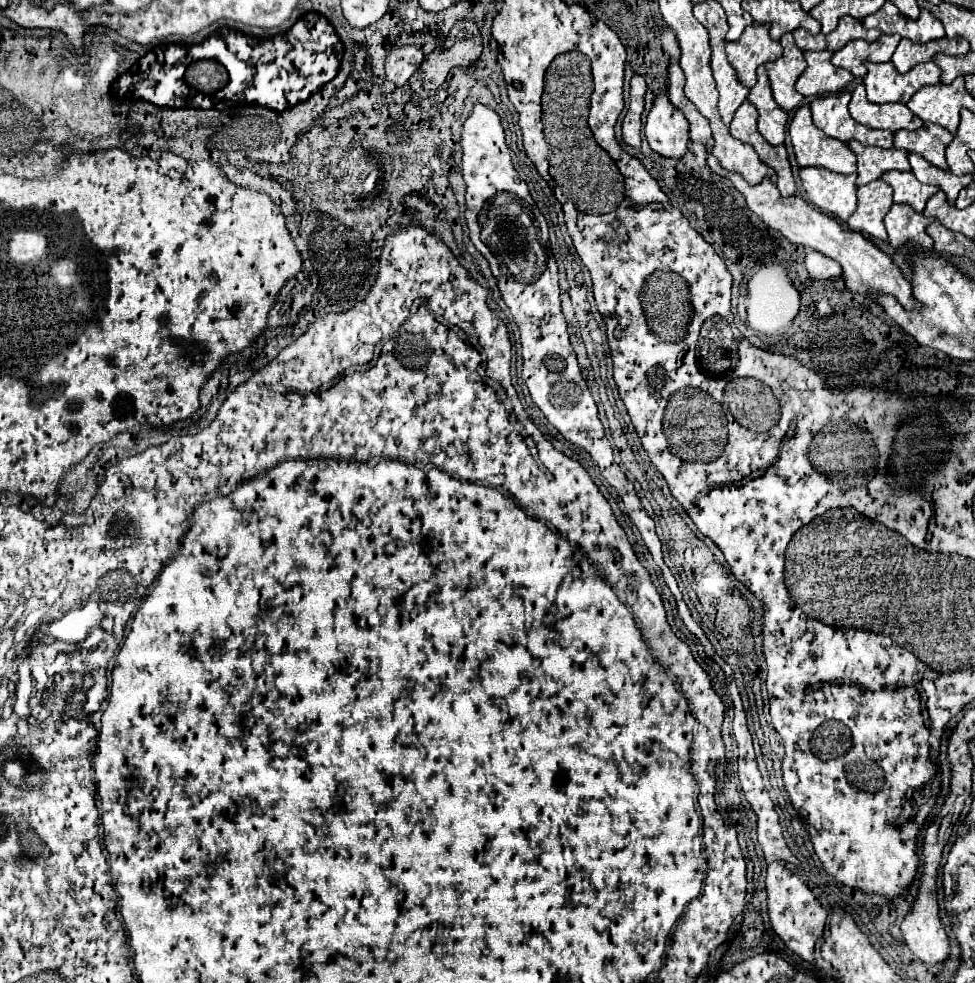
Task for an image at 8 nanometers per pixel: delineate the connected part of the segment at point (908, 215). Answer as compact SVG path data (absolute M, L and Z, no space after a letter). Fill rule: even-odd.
M893 204L891 210L883 218L889 242L891 246L899 248L907 242L913 242L921 250L933 248L931 236L925 232L925 228L931 224L931 220L919 212L913 210L909 204Z

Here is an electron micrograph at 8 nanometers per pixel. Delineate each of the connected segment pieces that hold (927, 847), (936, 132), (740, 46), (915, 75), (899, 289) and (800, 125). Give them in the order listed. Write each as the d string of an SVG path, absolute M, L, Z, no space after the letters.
M938 816L926 829L922 846L925 866L923 866L923 876L921 876L919 894L917 894L917 900L915 900L915 904L913 904L913 910L905 916L905 920L903 920L903 924L901 924L901 932L903 932L905 944L909 946L909 950L911 950L919 960L923 960L925 964L931 964L931 966L945 962L945 960L949 958L949 952L951 952L949 938L947 938L945 928L943 928L943 924L941 924L939 906L937 906L937 868L939 868L942 859L942 850L938 849L936 835L940 827L940 821L941 816Z
M925 122L919 130L899 130L895 132L895 146L903 148L907 152L917 152L921 154L927 162L947 168L945 160L945 148L953 140L951 132L945 130L943 126L937 126L933 122Z
M751 24L745 28L745 32L741 34L741 38L737 42L727 42L727 58L731 62L731 66L737 70L737 76L741 80L741 84L745 86L755 86L757 82L757 66L761 64L767 64L767 62L773 62L777 58L781 58L781 44L771 40L769 36L769 26L763 26L763 24Z
M865 62L867 76L863 78L867 88L867 100L875 104L885 102L909 102L909 98L923 86L937 84L941 68L935 62L925 62L913 70L899 74L893 62L873 64Z
M707 146L707 166L729 178L733 182L733 186L745 196L747 200L747 206L773 230L779 230L789 242L793 244L801 244L801 246L809 246L829 258L833 258L835 262L841 264L843 268L843 280L847 284L847 288L851 292L859 292L859 294L865 294L865 296L871 296L873 298L873 292L883 292L883 294L891 294L891 296L897 296L899 302L903 304L905 310L913 310L919 306L917 300L913 300L911 296L911 284L903 278L901 270L893 264L893 260L883 252L879 250L869 238L865 238L863 234L857 234L849 228L843 228L833 216L829 214L823 214L823 212L817 212L809 202L805 202L803 198L797 198L797 196L779 196L779 190L777 186L765 178L763 182L755 184L755 186L749 186L739 174L727 174L727 170L721 168L721 164L717 162L717 158L713 158L711 154L711 146Z
M807 104L797 108L791 118L789 136L799 166L823 166L839 174L855 174L855 154L849 152L843 142L829 138L811 122L811 108Z

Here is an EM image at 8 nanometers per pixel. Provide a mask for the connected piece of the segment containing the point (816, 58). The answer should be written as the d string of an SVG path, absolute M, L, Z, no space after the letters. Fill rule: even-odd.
M805 52L807 70L797 80L797 92L803 96L823 96L835 94L843 90L851 80L853 74L849 70L837 68L831 64L831 52Z

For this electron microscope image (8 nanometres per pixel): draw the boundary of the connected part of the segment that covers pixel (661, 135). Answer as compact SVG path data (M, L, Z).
M659 94L645 122L645 138L653 152L665 158L681 158L689 144L689 126L685 116L673 108L667 94Z

